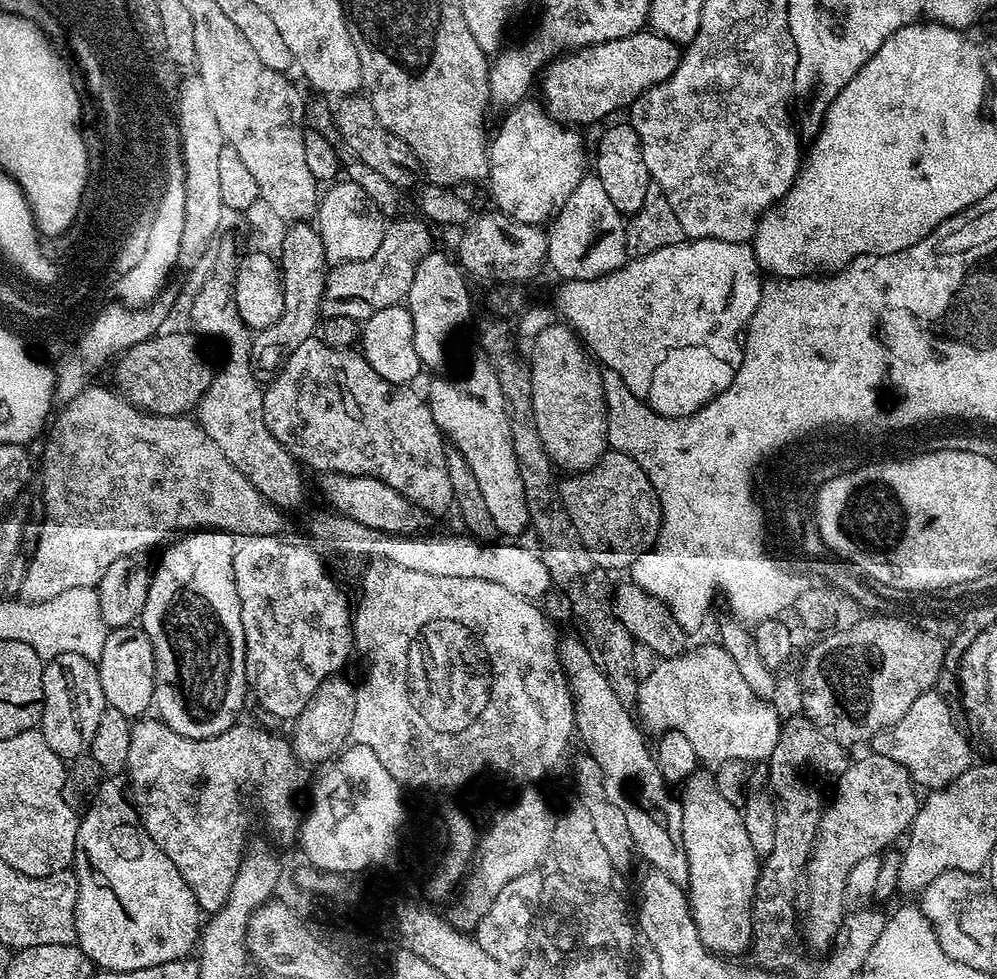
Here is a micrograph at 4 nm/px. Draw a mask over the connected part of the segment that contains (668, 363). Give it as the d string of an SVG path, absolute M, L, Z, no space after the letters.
M678 347L667 352L666 358L653 367L650 387L643 397L646 410L658 410L664 416L672 418L670 422L688 421L692 416L700 416L700 408L706 408L710 404L716 404L721 396L726 396L728 390L734 387L734 382L738 378L736 368L726 362L725 357L719 357L706 347Z

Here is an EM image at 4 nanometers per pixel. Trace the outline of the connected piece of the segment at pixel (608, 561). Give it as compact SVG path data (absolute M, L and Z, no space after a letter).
M608 450L589 471L564 479L558 495L595 564L606 572L631 569L634 561L656 543L663 524L660 500L649 476L624 452Z

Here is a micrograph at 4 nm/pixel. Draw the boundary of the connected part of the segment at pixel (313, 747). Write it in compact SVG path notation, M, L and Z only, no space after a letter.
M344 678L327 680L316 692L316 697L308 704L306 710L294 721L296 729L290 734L290 741L293 754L304 766L324 764L328 759L331 761L333 758L339 757L349 743L354 722L357 685L340 679Z

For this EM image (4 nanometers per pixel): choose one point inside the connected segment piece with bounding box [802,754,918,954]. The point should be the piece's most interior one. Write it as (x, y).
(875, 802)

